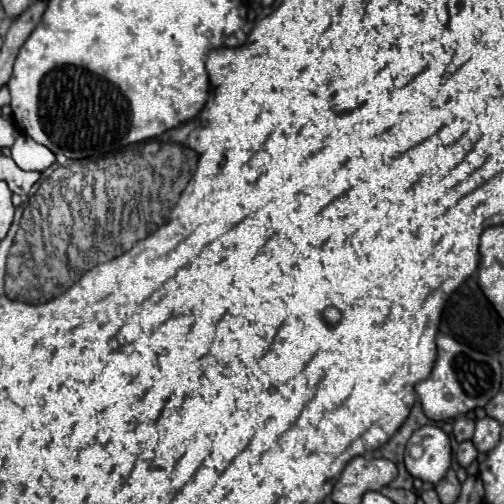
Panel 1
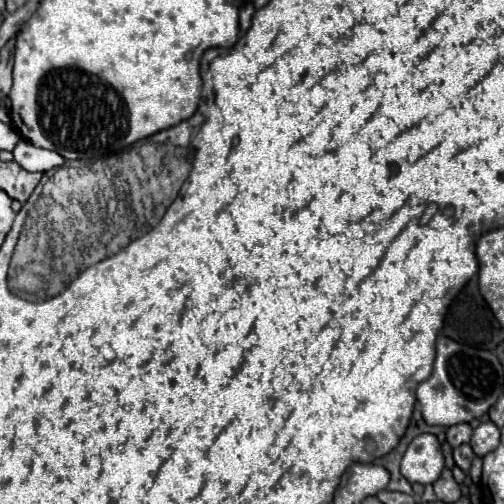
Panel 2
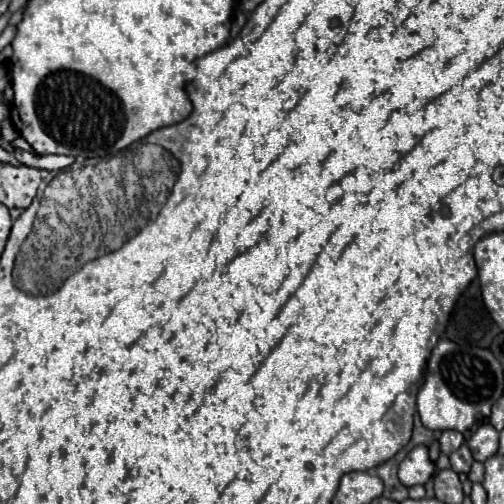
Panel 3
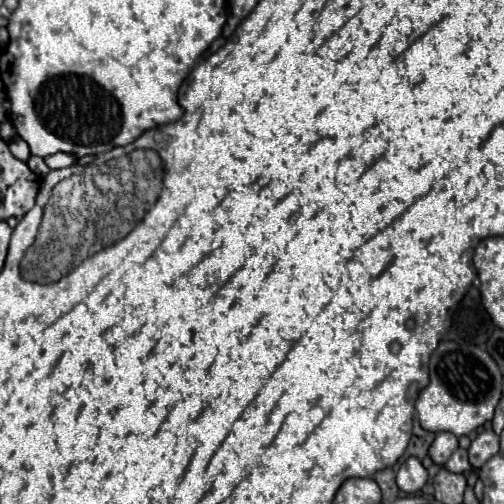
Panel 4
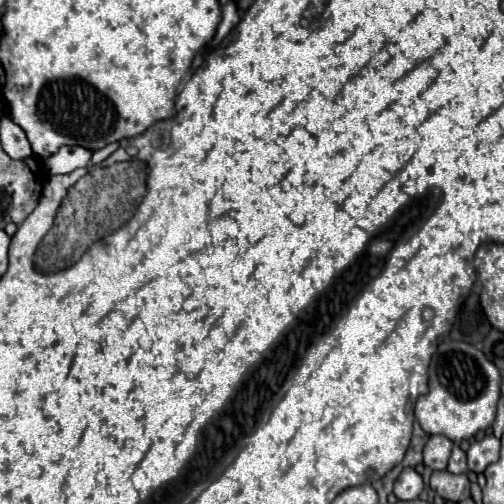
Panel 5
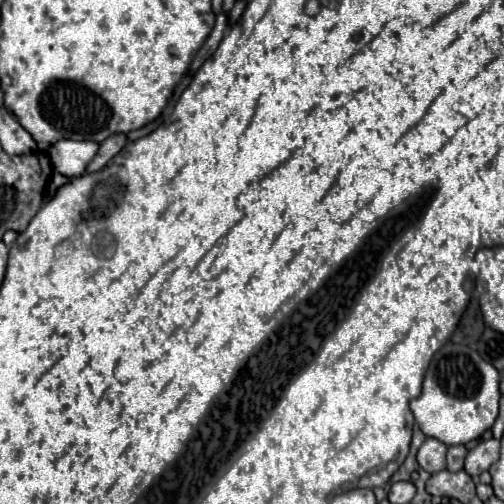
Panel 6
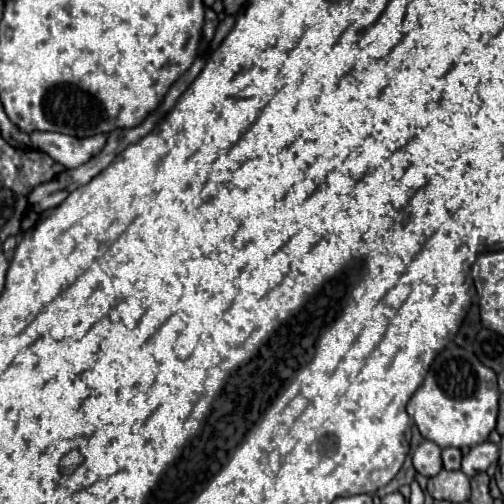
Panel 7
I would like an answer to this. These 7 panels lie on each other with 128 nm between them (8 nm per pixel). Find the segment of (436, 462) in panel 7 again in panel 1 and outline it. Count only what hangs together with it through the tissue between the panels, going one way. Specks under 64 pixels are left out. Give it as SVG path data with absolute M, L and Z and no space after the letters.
M460 416L456 422L454 422L454 436L458 442L464 442L464 440L470 440L474 434L474 420L472 418L466 418L466 416Z

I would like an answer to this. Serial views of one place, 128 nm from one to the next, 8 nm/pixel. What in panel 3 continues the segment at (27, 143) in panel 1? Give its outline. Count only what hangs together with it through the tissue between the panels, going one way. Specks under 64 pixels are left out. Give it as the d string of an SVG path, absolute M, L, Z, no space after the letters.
M14 150L14 156L24 166L30 166L30 168L36 168L36 170L48 170L48 172L52 172L52 170L64 170L64 168L68 168L76 160L72 156L32 154L32 152L26 152L26 150Z

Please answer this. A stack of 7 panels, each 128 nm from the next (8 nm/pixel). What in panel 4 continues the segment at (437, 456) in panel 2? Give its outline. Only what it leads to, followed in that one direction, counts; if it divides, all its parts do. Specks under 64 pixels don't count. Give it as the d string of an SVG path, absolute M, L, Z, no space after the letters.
M410 456L410 458L400 466L400 470L398 470L398 474L396 474L396 484L398 484L398 488L400 488L402 492L408 492L408 494L420 490L420 488L426 484L426 480L428 480L428 472L426 472L426 468L422 466L422 462L420 462L416 456Z

